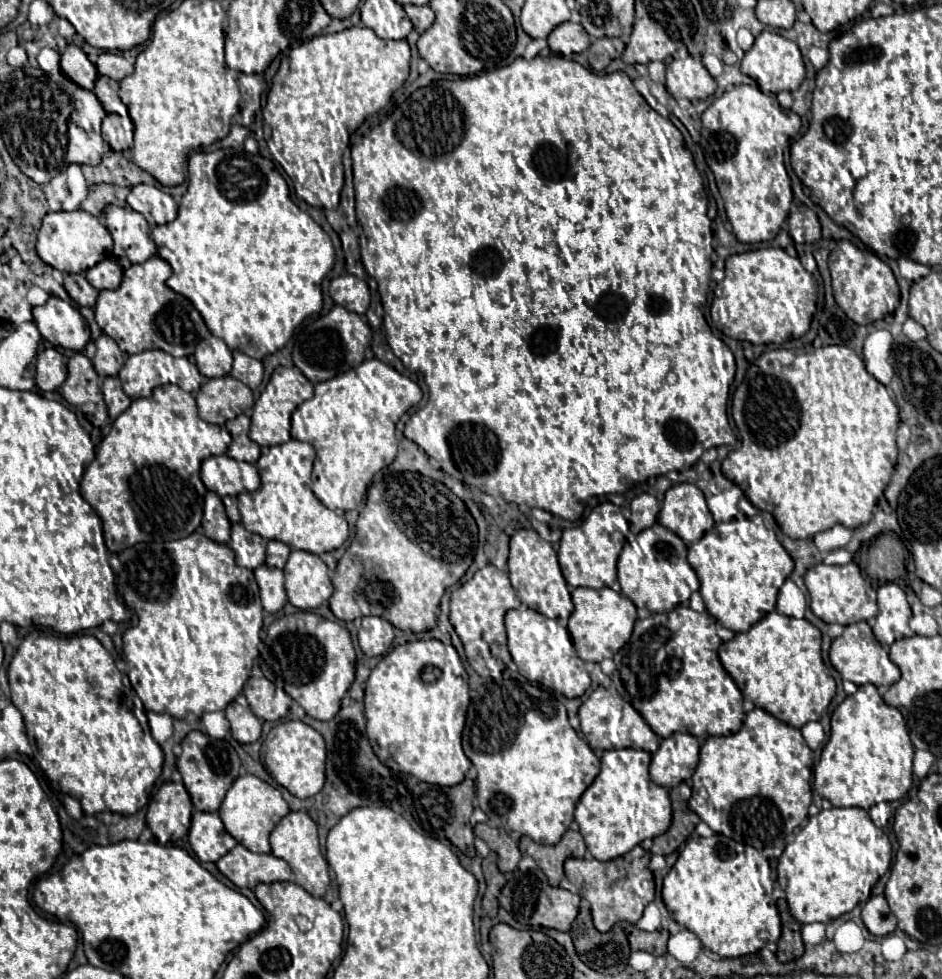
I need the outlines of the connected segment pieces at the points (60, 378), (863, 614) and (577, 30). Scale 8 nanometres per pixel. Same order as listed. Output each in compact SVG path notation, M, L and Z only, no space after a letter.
M45 349L37 357L37 375L35 383L39 391L57 391L67 379L67 367L63 363L63 357L59 351Z
M819 563L811 567L805 573L805 587L811 595L811 611L823 619L825 623L839 623L839 625L851 625L857 621L867 621L879 613L877 609L876 590L870 585L869 579L862 575L855 563L843 565L843 567L831 567L825 563Z
M565 21L559 27L555 27L555 31L551 31L551 35L547 37L547 43L553 53L571 57L575 53L583 53L591 45L591 39L579 23Z

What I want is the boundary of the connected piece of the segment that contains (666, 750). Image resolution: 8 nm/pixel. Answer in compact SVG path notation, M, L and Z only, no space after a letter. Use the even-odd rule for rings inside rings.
M675 733L663 739L659 751L651 759L651 779L667 789L691 779L699 763L700 743L689 733Z

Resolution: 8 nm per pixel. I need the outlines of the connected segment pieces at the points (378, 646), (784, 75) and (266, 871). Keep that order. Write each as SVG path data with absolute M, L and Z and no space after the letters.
M363 617L363 625L359 629L359 647L367 657L385 655L393 643L395 629L383 617Z
M761 31L753 47L745 53L741 61L741 71L754 79L762 92L768 94L797 91L805 79L805 63L803 63L799 47L793 41L781 37L779 33L771 33L771 31Z
M235 845L227 855L223 855L217 861L217 867L237 887L253 889L257 883L293 881L293 871L283 859L253 853L243 845Z

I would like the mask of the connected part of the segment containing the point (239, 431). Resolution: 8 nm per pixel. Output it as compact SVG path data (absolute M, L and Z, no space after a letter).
M239 415L237 419L227 423L227 431L231 431L231 447L227 451L229 457L237 461L247 461L247 463L257 463L259 459L259 445L249 439L249 417Z

